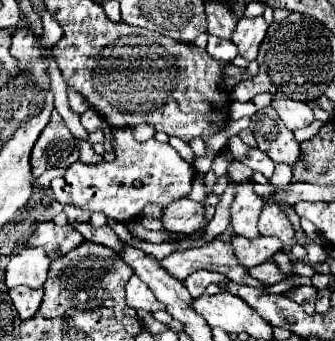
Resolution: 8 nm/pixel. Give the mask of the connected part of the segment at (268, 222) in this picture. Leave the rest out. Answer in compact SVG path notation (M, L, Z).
M265 204L259 216L259 232L263 236L275 236L279 238L285 248L295 244L295 232L291 228L291 222L283 214L283 210L275 204Z

